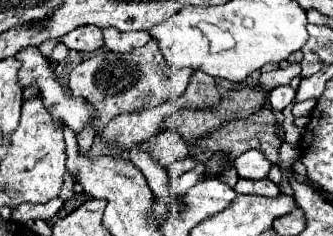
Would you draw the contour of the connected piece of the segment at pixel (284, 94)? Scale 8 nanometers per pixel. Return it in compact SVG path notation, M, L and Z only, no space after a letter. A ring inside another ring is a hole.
M278 86L278 88L274 88L274 90L270 92L268 102L270 102L272 108L284 110L288 104L294 102L294 98L296 98L296 92L294 92L290 86Z

